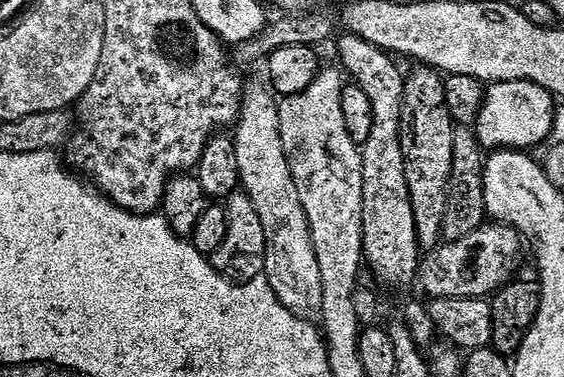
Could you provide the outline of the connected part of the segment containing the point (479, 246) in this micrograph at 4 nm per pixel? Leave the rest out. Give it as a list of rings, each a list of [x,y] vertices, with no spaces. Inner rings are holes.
[[[498,222],[482,224],[470,235],[456,242],[439,244],[422,258],[417,284],[429,298],[489,298],[515,276],[522,253],[521,232]],[[514,273],[514,274],[513,274]]]

